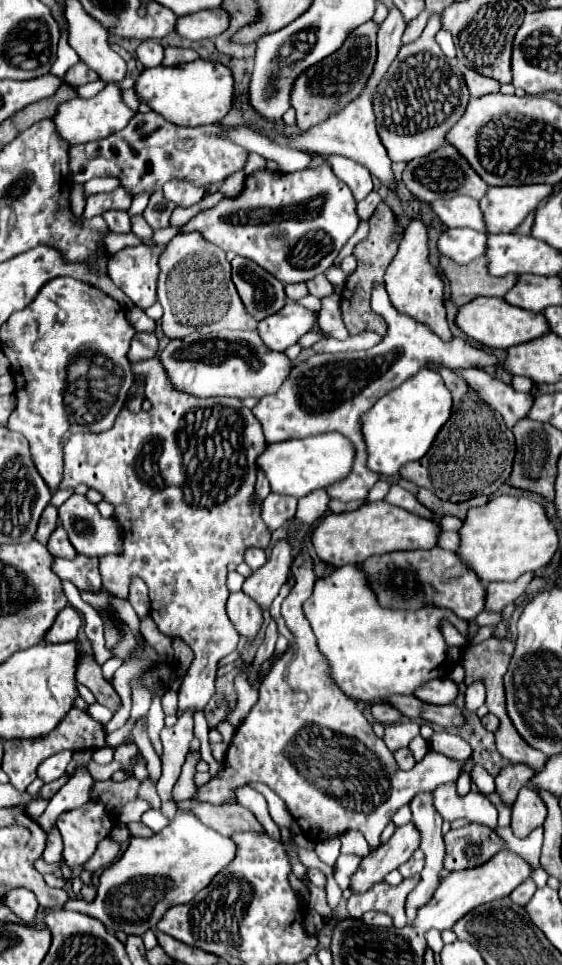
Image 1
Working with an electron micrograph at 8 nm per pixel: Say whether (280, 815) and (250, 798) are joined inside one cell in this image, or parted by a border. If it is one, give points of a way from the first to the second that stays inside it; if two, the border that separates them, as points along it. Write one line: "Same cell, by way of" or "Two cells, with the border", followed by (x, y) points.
Two cells, with the border (252, 786), (267, 799), (269, 813), (277, 827), (280, 828)

